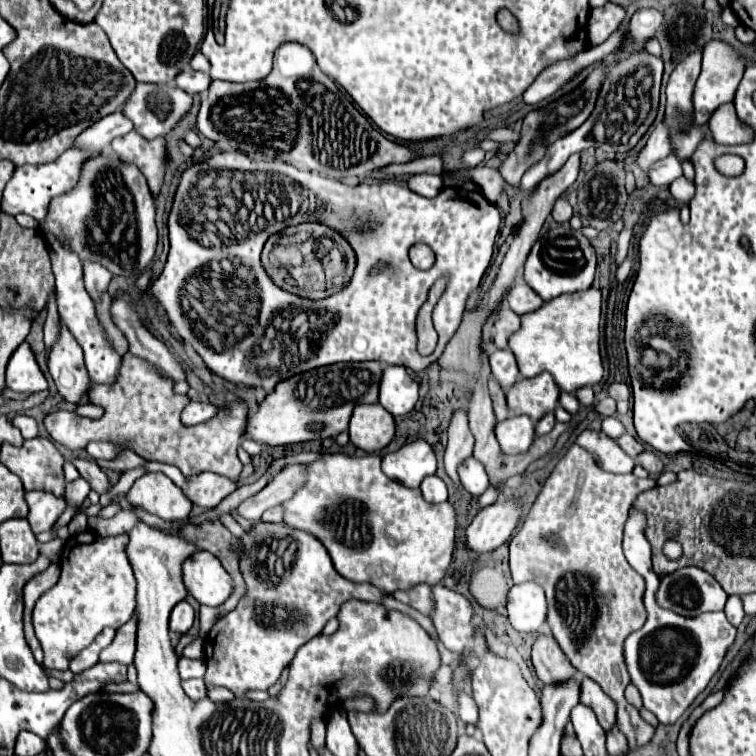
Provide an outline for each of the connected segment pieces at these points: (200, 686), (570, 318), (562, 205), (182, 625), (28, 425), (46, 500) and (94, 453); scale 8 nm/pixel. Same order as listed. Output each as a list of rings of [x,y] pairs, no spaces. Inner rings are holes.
[[[187,679],[187,681],[183,681],[181,687],[183,687],[183,691],[185,691],[193,701],[207,697],[207,689],[205,689],[203,679]]]
[[[585,289],[569,295],[559,295],[543,303],[537,311],[521,317],[521,327],[509,337],[523,377],[533,377],[549,371],[559,383],[561,391],[577,391],[585,385],[595,385],[603,377],[603,363],[599,355],[599,321],[601,321],[601,291]]]
[[[559,197],[559,199],[555,201],[555,205],[553,205],[551,215],[553,215],[553,219],[555,219],[555,221],[565,223],[565,221],[569,221],[569,219],[571,219],[573,209],[571,209],[571,205],[569,205],[569,201],[567,201],[567,199],[561,199],[561,197]]]
[[[179,601],[173,611],[171,611],[171,619],[169,619],[169,629],[173,633],[187,633],[193,625],[193,619],[195,619],[195,611],[193,607],[187,603],[187,601]]]
[[[15,415],[11,423],[21,431],[23,439],[33,439],[33,437],[37,437],[37,423],[35,423],[35,419],[25,417],[25,415]]]
[[[29,491],[25,493],[25,501],[29,505],[27,521],[35,533],[49,531],[65,511],[65,501],[47,491]]]
[[[95,441],[95,443],[89,443],[87,447],[87,453],[93,457],[93,459],[113,459],[113,457],[117,457],[117,453],[121,451],[121,447],[119,445],[115,445],[115,443],[101,443],[101,441]]]

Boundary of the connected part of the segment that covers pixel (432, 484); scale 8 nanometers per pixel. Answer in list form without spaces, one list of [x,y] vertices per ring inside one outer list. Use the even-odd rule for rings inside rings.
[[[431,475],[421,483],[421,493],[423,493],[425,501],[429,501],[429,503],[447,501],[447,487],[445,487],[443,479],[439,479],[437,475]]]

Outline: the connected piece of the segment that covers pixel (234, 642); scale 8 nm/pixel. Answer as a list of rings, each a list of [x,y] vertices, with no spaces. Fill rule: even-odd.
[[[259,521],[239,537],[243,543],[241,573],[245,573],[245,599],[241,599],[231,613],[217,619],[203,643],[207,663],[205,683],[227,687],[235,697],[243,697],[249,689],[267,691],[279,679],[297,649],[321,635],[325,623],[339,613],[345,601],[361,599],[381,603],[385,597],[385,593],[369,583],[351,583],[341,577],[325,545],[307,531],[297,531],[283,523],[269,529],[267,523]],[[289,541],[295,545],[295,553],[291,565],[285,565],[283,553],[289,549]],[[269,553],[275,553],[273,561]]]

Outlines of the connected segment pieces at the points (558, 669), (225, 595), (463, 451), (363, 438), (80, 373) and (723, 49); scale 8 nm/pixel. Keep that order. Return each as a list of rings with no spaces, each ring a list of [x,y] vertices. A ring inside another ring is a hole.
[[[543,633],[533,643],[533,667],[545,685],[579,677],[577,669],[569,663],[557,641]]]
[[[197,551],[197,555],[185,559],[183,583],[199,605],[211,607],[225,603],[233,591],[231,577],[209,551]]]
[[[465,409],[453,411],[447,435],[449,435],[449,443],[445,449],[445,471],[453,479],[453,483],[461,487],[457,467],[463,463],[463,459],[467,459],[473,453],[473,443],[475,443],[473,433],[469,431],[469,425],[467,425]]]
[[[379,403],[357,405],[349,423],[351,443],[367,453],[381,451],[395,435],[395,421]]]
[[[59,319],[59,335],[51,347],[49,355],[49,373],[55,381],[57,391],[65,401],[79,405],[81,397],[89,387],[89,373],[85,371],[83,351],[79,343],[69,335],[69,329]]]
[[[713,39],[705,45],[705,49],[703,49],[703,69],[701,69],[701,75],[699,75],[695,91],[693,91],[693,121],[697,125],[705,125],[709,121],[711,113],[719,105],[733,101],[737,85],[743,77],[745,65],[747,65],[747,61],[729,43]]]

